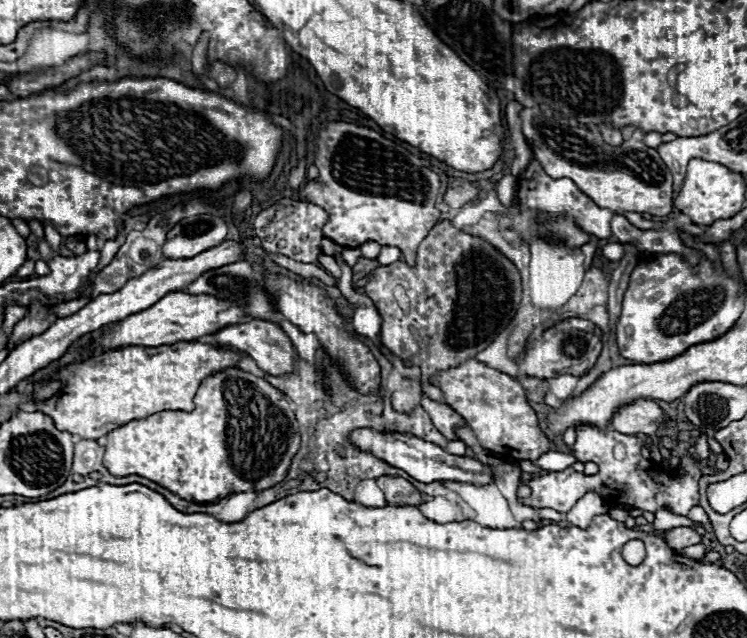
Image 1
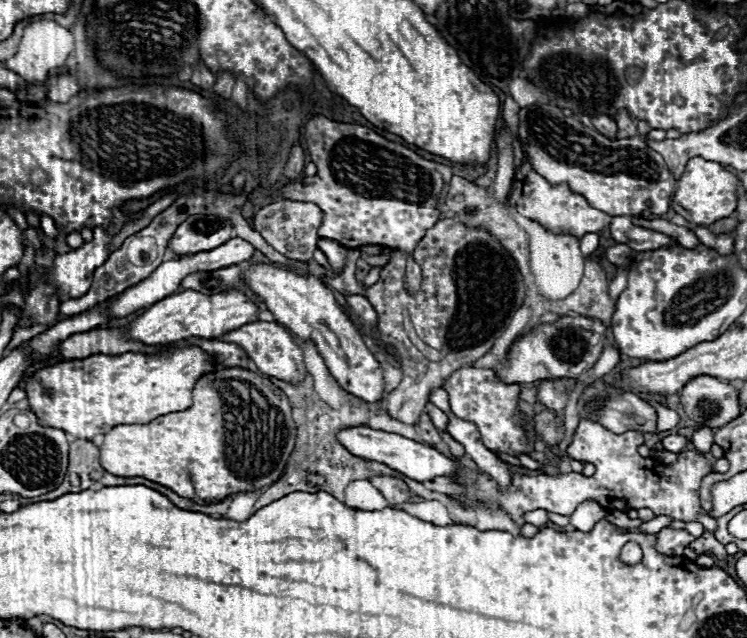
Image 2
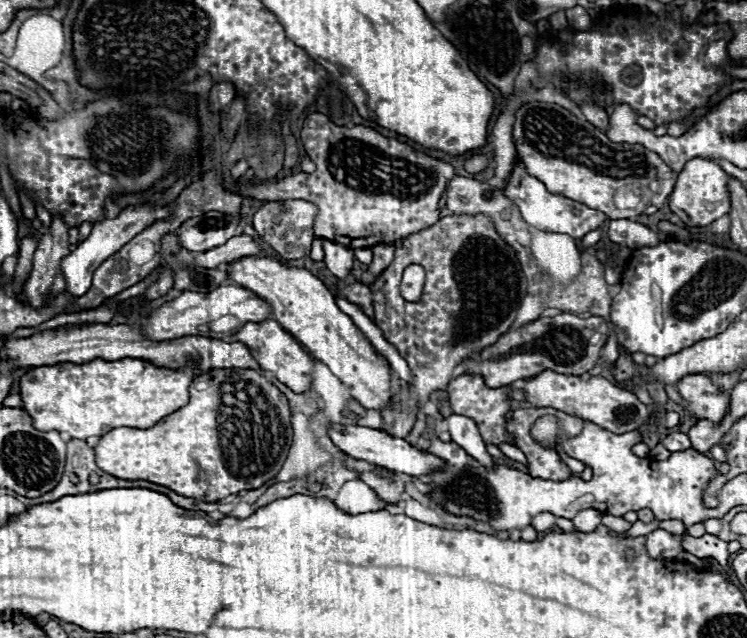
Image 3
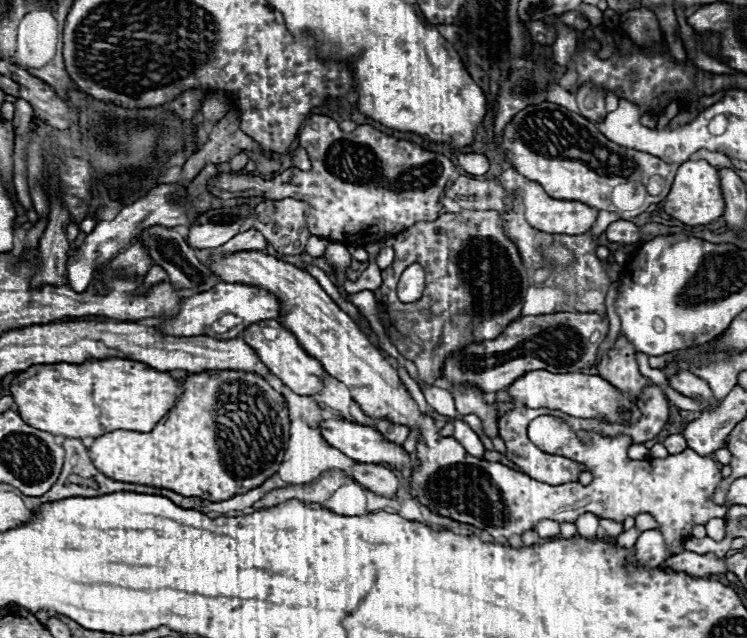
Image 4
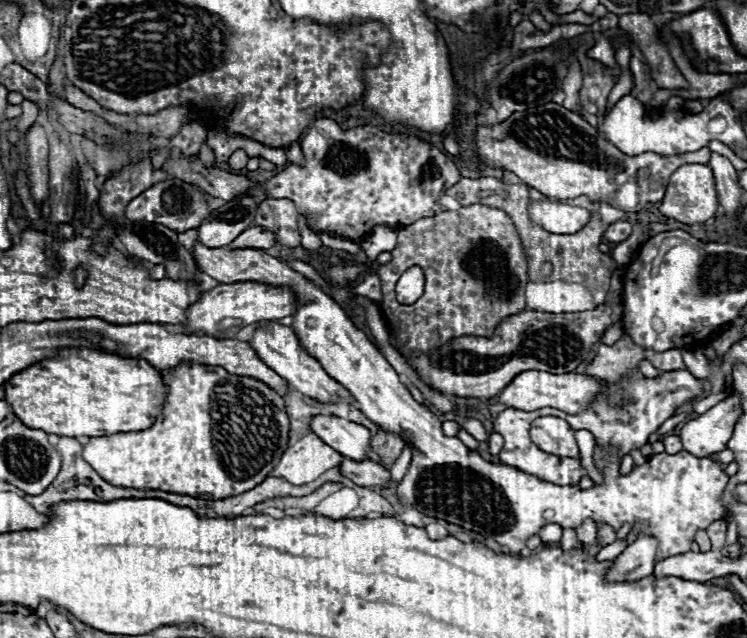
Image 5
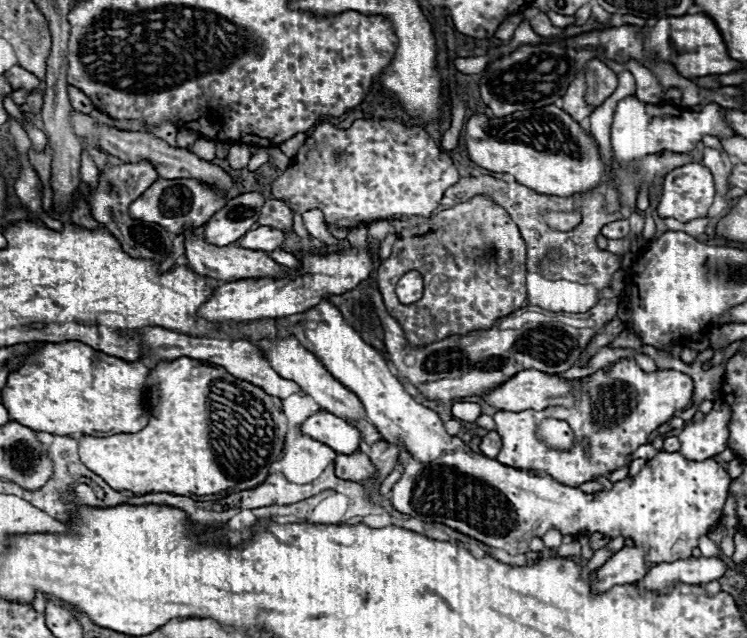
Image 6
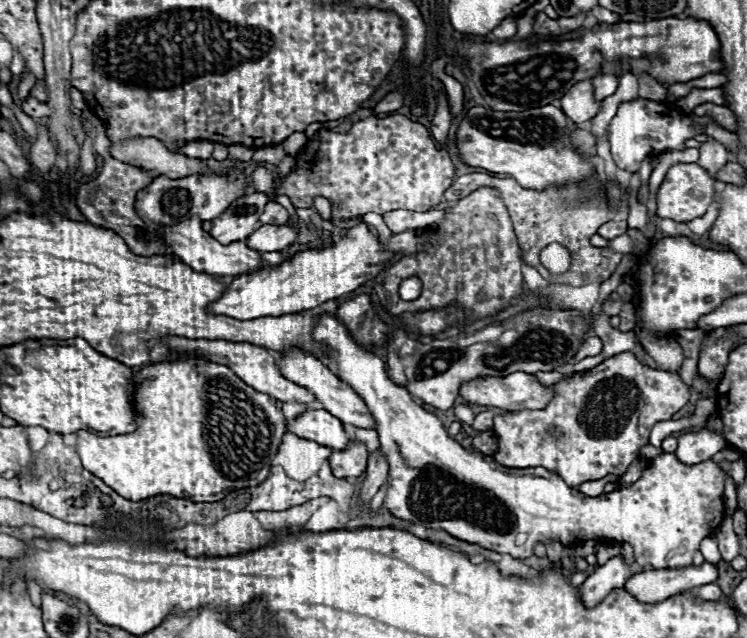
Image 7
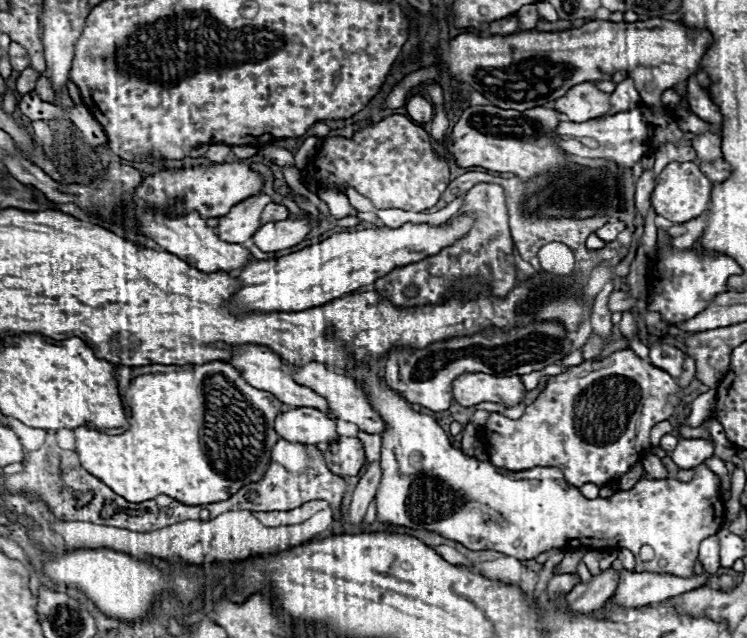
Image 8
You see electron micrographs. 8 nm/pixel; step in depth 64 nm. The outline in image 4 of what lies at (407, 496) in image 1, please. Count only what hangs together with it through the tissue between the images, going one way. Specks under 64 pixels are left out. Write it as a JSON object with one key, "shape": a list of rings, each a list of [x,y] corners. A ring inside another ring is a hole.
{"shape":[[[356,464],[352,466],[352,478],[356,482],[362,482],[362,486],[366,486],[368,490],[384,498],[394,498],[400,488],[398,476],[390,468],[384,468],[384,466]]]}

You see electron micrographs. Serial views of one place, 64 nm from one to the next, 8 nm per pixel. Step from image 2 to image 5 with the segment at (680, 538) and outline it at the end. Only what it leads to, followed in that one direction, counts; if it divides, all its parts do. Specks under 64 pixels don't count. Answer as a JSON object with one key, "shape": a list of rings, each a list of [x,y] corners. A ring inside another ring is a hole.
{"shape":[[[638,536],[614,562],[608,580],[634,580],[652,574],[658,558],[658,540],[654,536]]]}

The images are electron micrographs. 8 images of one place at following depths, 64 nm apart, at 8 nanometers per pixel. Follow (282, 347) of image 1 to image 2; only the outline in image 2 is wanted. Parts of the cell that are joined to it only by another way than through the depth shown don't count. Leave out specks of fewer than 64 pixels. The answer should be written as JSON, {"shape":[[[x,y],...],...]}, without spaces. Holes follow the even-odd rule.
{"shape":[[[250,322],[246,326],[240,326],[236,330],[230,330],[226,334],[222,334],[218,340],[222,342],[232,342],[232,344],[238,344],[258,366],[258,370],[266,376],[274,376],[274,378],[280,378],[280,380],[288,380],[288,382],[302,382],[302,378],[306,376],[306,364],[304,364],[304,358],[302,358],[302,352],[300,348],[292,342],[290,334],[286,332],[284,326],[276,324],[276,322]]]}

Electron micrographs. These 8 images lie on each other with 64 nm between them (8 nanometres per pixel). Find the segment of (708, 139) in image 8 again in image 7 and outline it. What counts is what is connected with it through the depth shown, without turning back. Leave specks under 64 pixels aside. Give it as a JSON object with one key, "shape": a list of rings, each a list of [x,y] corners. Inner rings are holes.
{"shape":[[[710,140],[710,142],[704,142],[700,146],[700,160],[698,160],[698,164],[702,168],[706,168],[712,176],[716,176],[728,164],[728,158],[730,158],[730,152],[720,142]]]}

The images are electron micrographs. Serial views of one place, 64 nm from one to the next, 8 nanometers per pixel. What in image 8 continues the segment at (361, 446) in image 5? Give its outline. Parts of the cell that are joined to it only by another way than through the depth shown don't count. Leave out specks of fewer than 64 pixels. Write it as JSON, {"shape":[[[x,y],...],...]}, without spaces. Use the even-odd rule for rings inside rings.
{"shape":[[[294,408],[280,414],[274,428],[282,438],[302,444],[332,444],[340,438],[336,432],[336,420],[320,410]]]}

